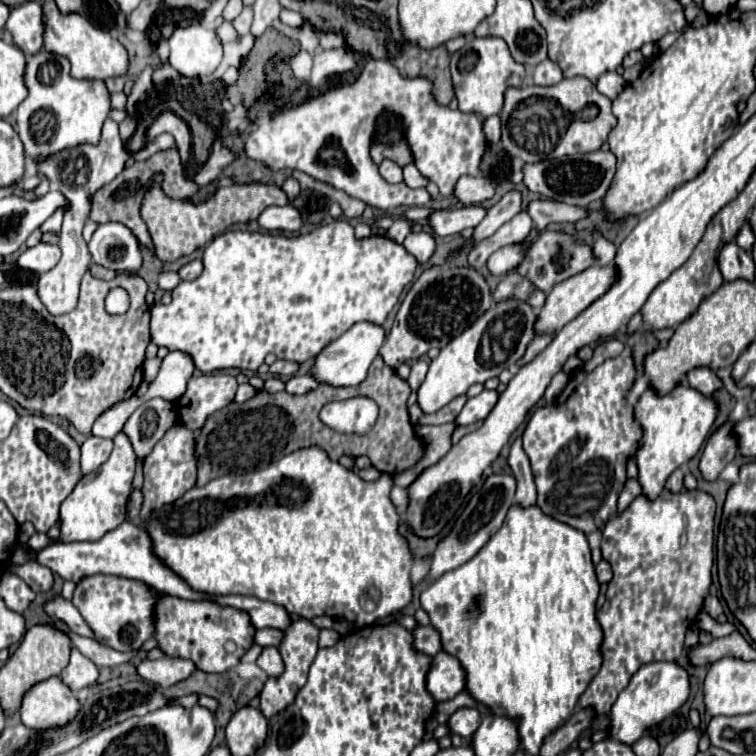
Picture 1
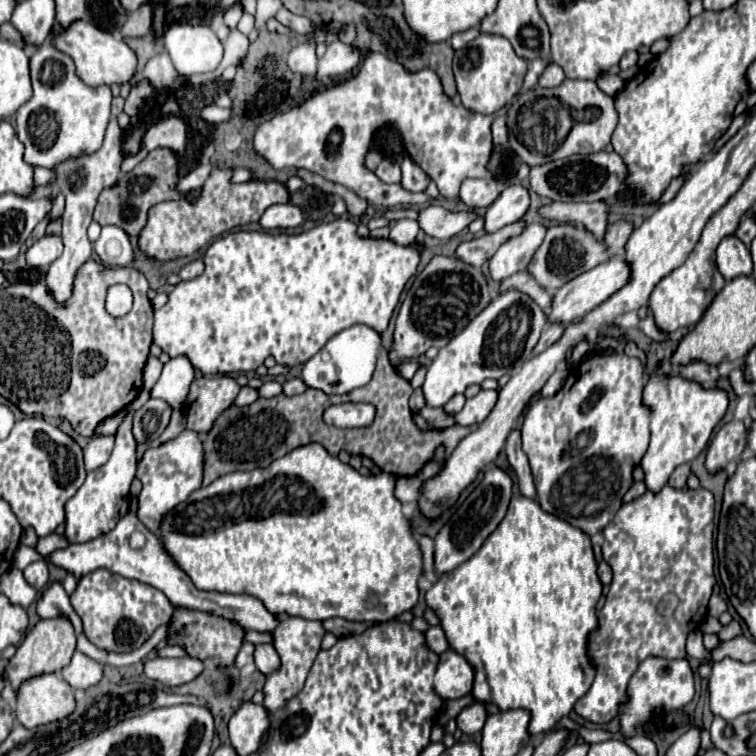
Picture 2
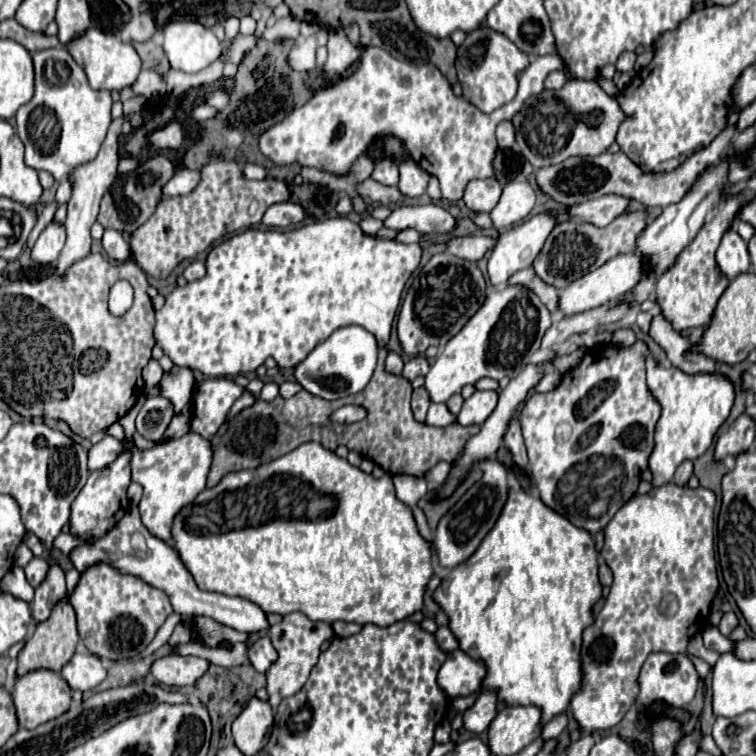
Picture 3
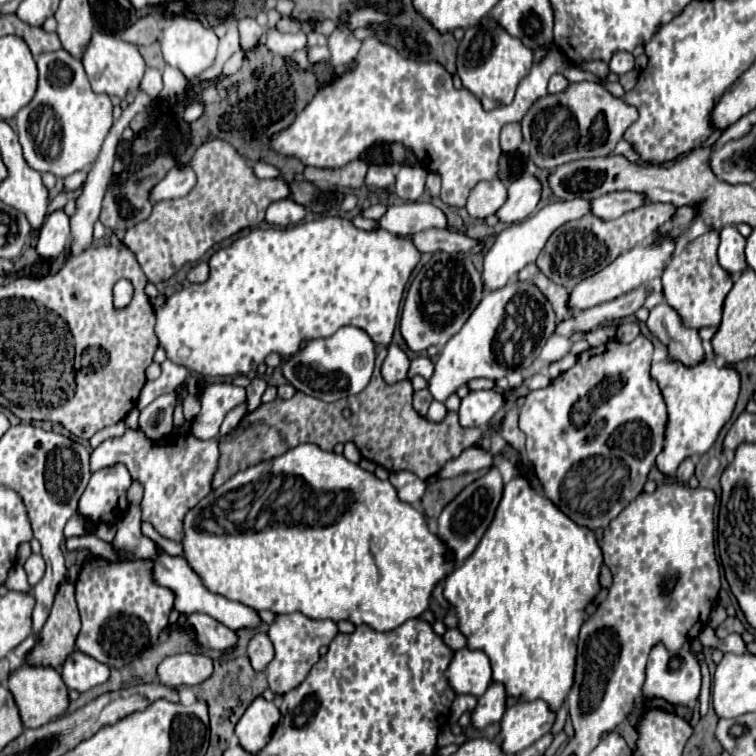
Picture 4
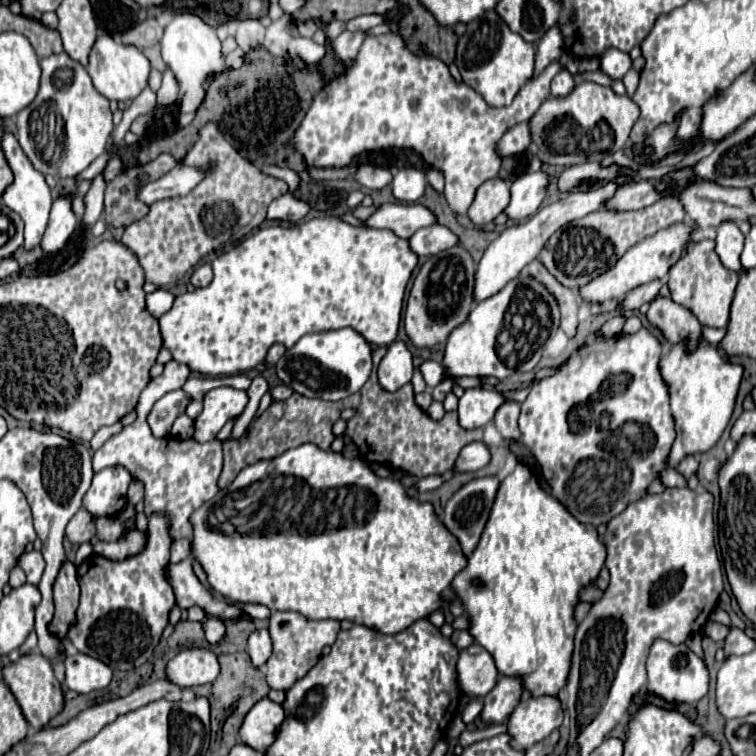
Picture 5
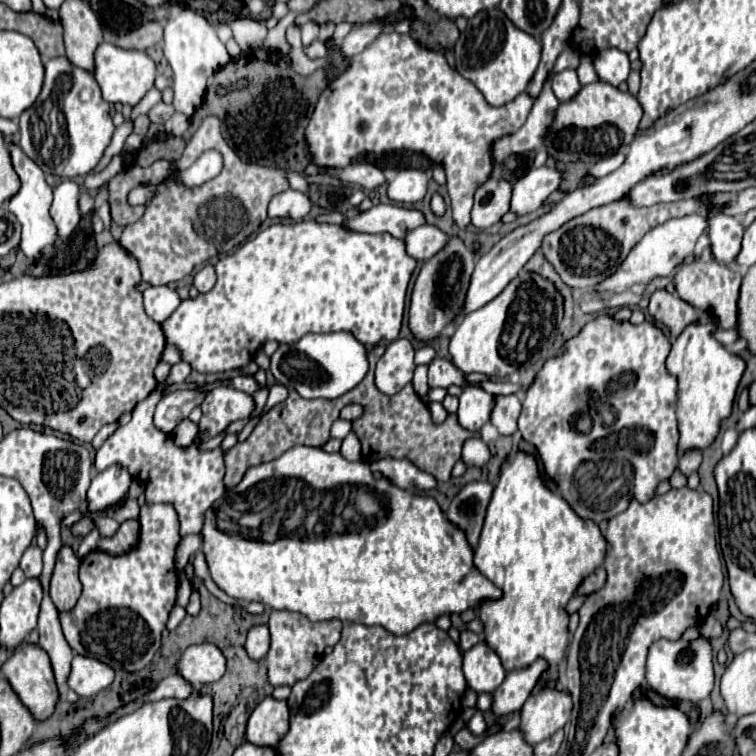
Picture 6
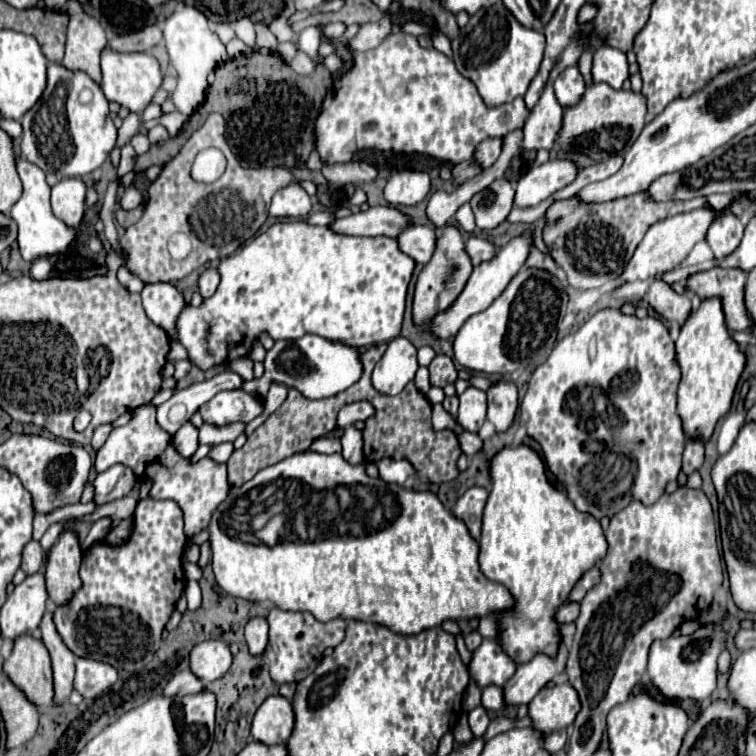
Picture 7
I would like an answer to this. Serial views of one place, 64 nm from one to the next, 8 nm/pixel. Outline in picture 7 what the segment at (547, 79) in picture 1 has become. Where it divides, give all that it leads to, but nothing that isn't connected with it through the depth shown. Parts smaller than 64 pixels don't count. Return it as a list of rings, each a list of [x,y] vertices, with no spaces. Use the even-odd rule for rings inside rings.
[[[568,66],[558,74],[558,78],[554,80],[554,92],[562,108],[572,108],[582,100],[586,92],[586,82],[578,66]]]

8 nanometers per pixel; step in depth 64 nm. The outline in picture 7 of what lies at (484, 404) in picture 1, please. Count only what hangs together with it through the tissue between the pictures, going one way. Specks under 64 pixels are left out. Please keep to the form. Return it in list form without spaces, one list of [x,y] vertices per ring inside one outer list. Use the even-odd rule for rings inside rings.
[[[468,386],[466,392],[460,396],[460,410],[456,420],[468,432],[478,432],[478,428],[486,420],[486,392]]]

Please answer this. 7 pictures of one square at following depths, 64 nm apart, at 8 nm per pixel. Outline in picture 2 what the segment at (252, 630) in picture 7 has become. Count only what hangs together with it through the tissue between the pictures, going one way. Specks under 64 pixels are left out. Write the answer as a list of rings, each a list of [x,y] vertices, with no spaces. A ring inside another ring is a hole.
[[[256,644],[254,650],[254,664],[262,674],[270,674],[280,666],[278,652],[274,650],[272,644]]]

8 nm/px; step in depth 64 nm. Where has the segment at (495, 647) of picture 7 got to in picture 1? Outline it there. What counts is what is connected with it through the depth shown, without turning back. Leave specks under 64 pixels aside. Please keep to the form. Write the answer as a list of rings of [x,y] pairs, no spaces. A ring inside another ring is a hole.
[[[438,652],[428,672],[426,688],[436,702],[450,700],[466,690],[466,676],[464,668],[460,668],[460,660],[456,660],[456,656],[448,656],[448,652]]]

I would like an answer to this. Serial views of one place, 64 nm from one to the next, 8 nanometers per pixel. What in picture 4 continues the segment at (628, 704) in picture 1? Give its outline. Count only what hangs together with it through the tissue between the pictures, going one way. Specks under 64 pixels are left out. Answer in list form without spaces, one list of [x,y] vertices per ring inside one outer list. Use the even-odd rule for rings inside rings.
[[[656,644],[656,648],[652,648],[648,666],[646,666],[646,682],[642,688],[646,698],[664,698],[670,704],[686,706],[700,698],[700,688],[702,688],[700,664],[690,650],[678,648],[676,652],[668,652],[668,648],[664,648],[664,644]]]

